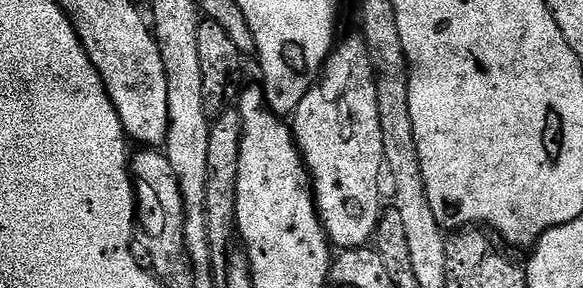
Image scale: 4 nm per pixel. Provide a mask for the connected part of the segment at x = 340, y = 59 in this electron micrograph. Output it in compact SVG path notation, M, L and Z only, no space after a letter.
M363 36L348 37L339 42L328 55L324 62L323 70L311 91L304 96L302 103L298 103L295 113L290 117L292 136L296 138L296 145L300 148L300 156L304 158L304 164L308 166L312 178L312 191L316 199L316 210L320 213L320 221L324 225L324 231L328 240L337 250L359 249L367 246L376 236L376 226L380 224L382 208L380 209L380 172L386 169L384 159L384 144L382 143L382 127L380 126L380 96L378 95L378 78L376 69L372 66L372 56L368 53L368 44Z

